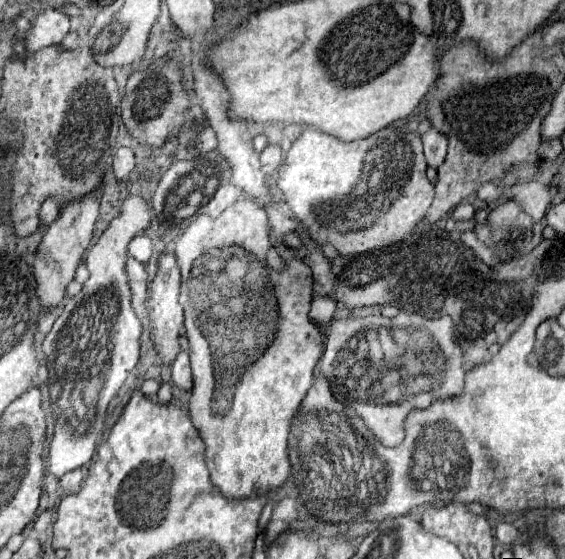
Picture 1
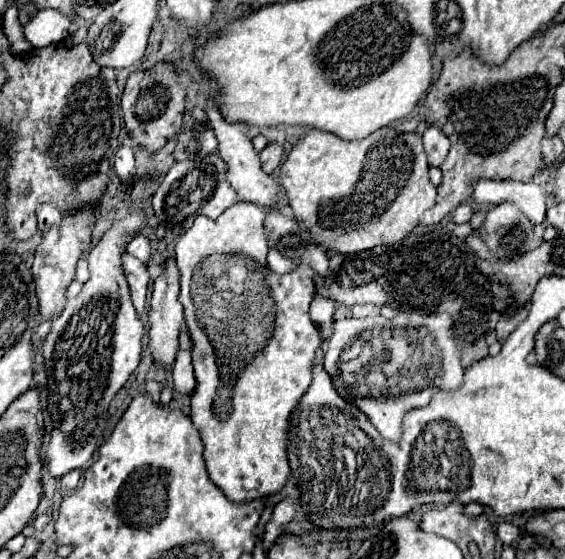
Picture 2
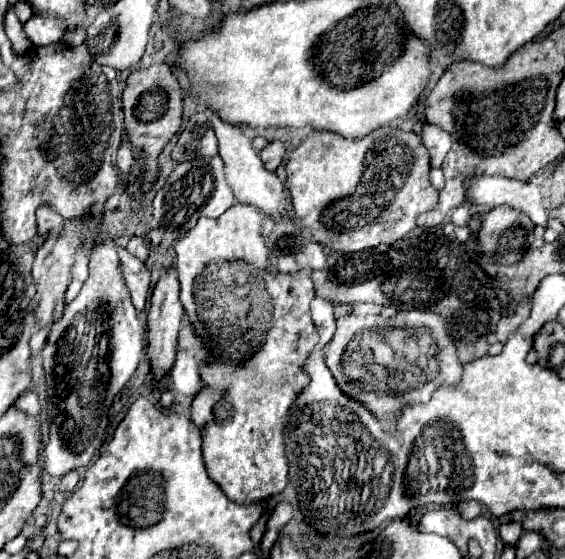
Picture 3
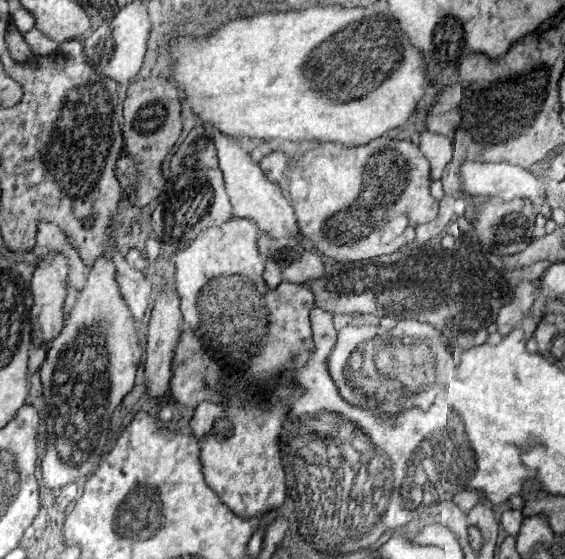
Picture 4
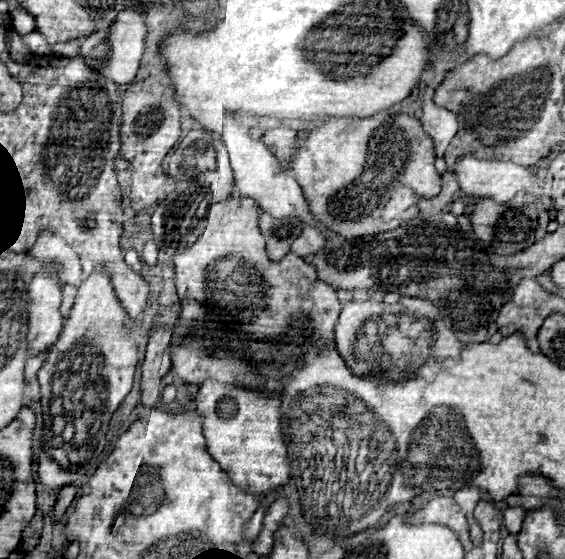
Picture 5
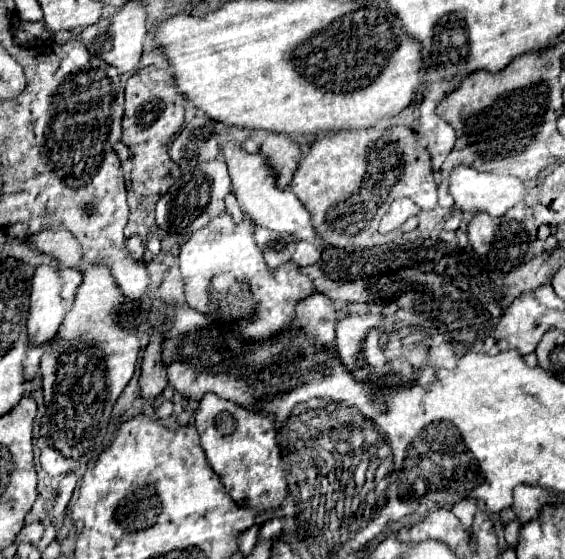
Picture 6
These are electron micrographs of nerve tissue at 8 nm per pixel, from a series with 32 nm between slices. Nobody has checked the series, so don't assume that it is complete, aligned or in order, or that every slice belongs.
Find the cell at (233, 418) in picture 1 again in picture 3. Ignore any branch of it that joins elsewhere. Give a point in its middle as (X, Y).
(259, 329)

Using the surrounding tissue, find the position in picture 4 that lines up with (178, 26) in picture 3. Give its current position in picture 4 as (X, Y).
(177, 37)

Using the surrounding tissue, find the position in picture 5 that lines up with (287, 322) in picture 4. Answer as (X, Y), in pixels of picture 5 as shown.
(290, 298)

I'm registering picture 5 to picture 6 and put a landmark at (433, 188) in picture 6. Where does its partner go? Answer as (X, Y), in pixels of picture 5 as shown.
(435, 175)

